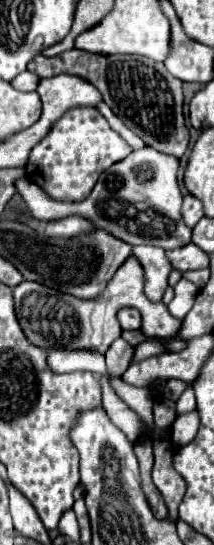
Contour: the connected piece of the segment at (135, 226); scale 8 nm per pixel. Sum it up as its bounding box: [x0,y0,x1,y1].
[16,146,191,250]

